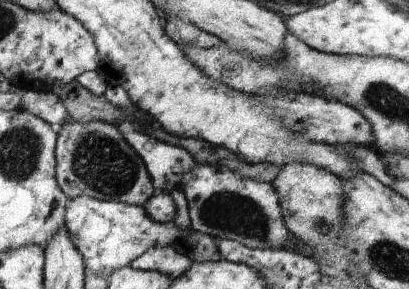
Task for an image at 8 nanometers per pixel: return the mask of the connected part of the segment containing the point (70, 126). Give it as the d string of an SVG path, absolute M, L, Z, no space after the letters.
M71 120L62 126L58 132L54 155L56 158L56 181L67 198L72 199L85 195L100 201L115 201L141 206L144 206L152 198L156 192L150 174L140 154L137 154L133 147L129 146L122 135L124 128L119 124L100 120L92 120L86 123Z

